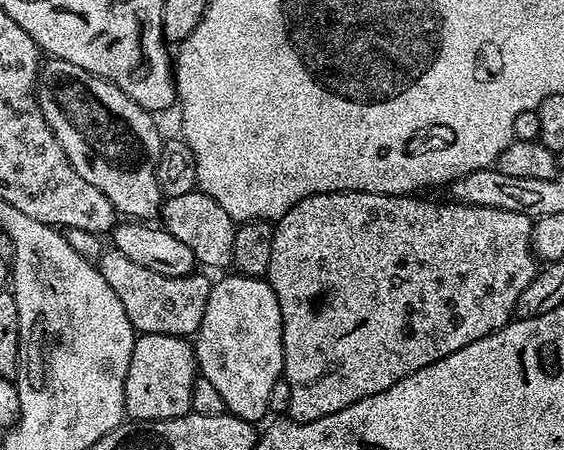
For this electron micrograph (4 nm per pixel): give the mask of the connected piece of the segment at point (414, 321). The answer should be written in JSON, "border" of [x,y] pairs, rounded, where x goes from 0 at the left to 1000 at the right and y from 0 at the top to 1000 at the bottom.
{"border":[[[654,427],[557,431],[550,440],[535,440],[535,449],[507,467],[507,476],[488,491],[482,509],[486,538],[479,547],[479,591],[472,620],[500,689],[500,840],[514,858],[509,922],[523,940],[557,938],[564,929],[599,920],[599,911],[613,911],[613,902],[628,902],[628,893],[656,884],[656,876],[677,876],[677,867],[691,867],[699,849],[713,849],[713,840],[734,831],[734,822],[748,822],[748,813],[762,813],[791,796],[791,787],[805,787],[805,778],[819,778],[819,769],[833,769],[833,760],[862,751],[862,742],[879,738],[910,709],[918,662],[926,662],[926,644],[940,636],[954,602],[950,562],[943,556],[945,482],[918,476],[911,467],[807,449],[785,453],[780,444],[750,444],[748,438],[745,431],[679,436]]]}

